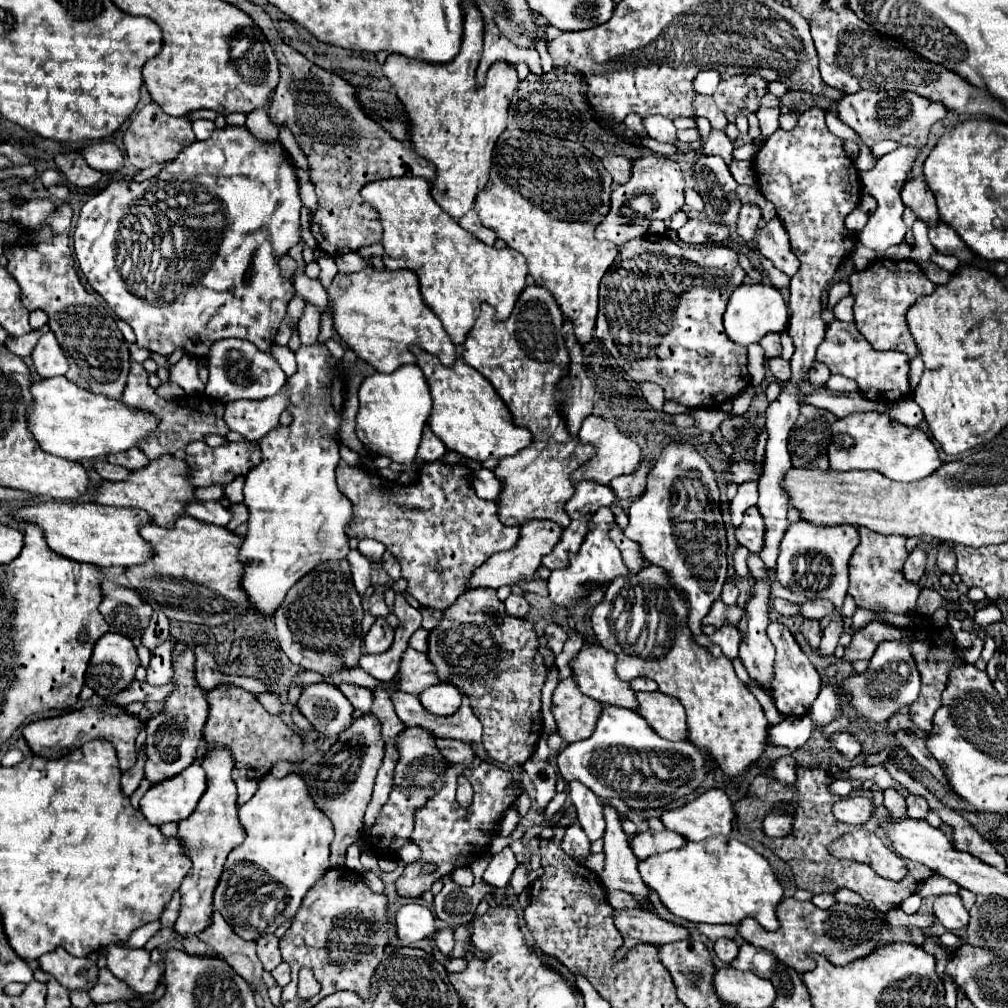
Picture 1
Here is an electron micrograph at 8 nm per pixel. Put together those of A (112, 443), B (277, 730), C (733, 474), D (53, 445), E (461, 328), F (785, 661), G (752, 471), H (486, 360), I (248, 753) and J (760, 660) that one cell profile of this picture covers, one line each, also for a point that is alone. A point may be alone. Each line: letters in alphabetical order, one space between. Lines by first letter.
A D
B I
C G
E
F
H
J

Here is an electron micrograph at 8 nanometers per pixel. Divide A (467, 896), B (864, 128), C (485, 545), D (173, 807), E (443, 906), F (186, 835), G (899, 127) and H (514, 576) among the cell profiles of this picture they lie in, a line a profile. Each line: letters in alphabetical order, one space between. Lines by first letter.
A E
B G
C
D
F
H

